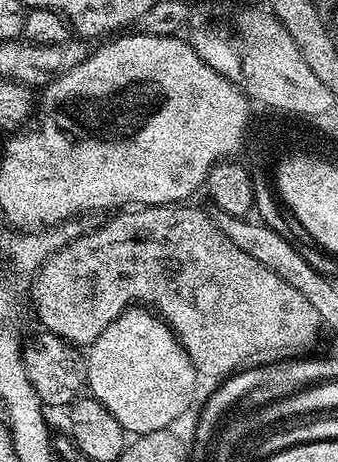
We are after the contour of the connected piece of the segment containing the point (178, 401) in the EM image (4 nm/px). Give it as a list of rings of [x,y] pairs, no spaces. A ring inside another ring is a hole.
[[[148,308],[124,310],[114,322],[103,328],[103,332],[99,332],[96,340],[87,347],[84,359],[88,393],[133,436],[170,429],[174,425],[172,422],[192,404],[199,383],[197,369],[181,347],[180,340],[173,335],[172,328]]]

